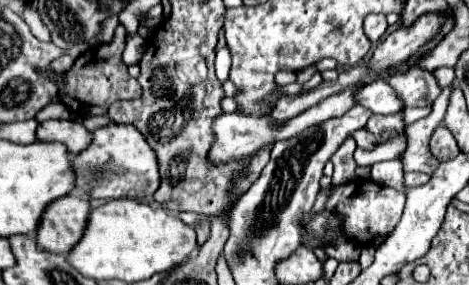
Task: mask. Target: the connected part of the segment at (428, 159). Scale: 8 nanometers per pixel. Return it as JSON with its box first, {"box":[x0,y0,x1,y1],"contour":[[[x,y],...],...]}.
{"box":[402,85,452,175],"contour":[[[452,85],[444,87],[442,93],[438,95],[438,99],[432,103],[432,113],[405,127],[404,131],[408,133],[408,147],[404,153],[404,159],[402,159],[404,171],[420,171],[420,173],[432,175],[440,164],[430,153],[429,141],[434,129],[444,119],[450,93],[452,93]]]}

